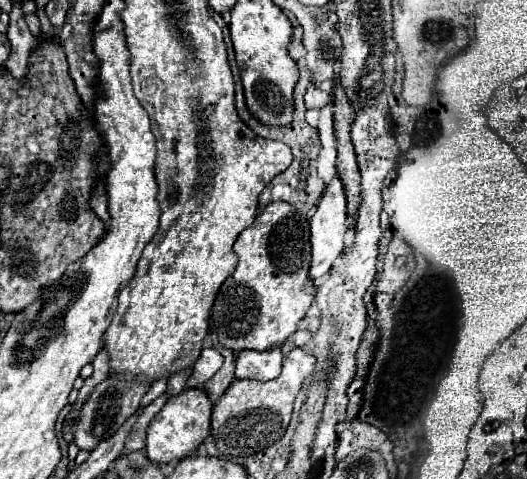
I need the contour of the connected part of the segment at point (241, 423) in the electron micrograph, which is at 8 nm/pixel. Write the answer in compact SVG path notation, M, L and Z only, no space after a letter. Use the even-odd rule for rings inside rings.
M293 348L283 360L283 372L277 380L235 380L213 408L211 434L215 436L217 450L223 456L245 458L277 442L289 426L295 396L301 390L303 380L315 372L315 364L317 358L313 354L307 354L303 348Z

